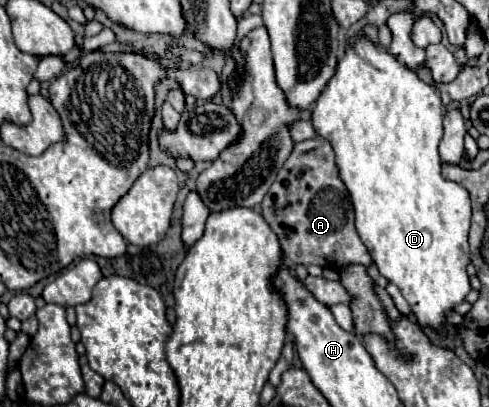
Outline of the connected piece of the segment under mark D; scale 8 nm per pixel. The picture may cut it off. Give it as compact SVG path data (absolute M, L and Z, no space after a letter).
M359 38L345 50L335 76L317 98L311 110L311 122L317 134L335 148L339 176L353 202L357 232L379 268L379 274L401 290L419 326L433 328L447 336L447 316L471 290L467 276L467 264L471 262L467 242L471 200L461 184L441 174L439 142L443 138L443 104L437 90L419 80L419 76L393 54Z

